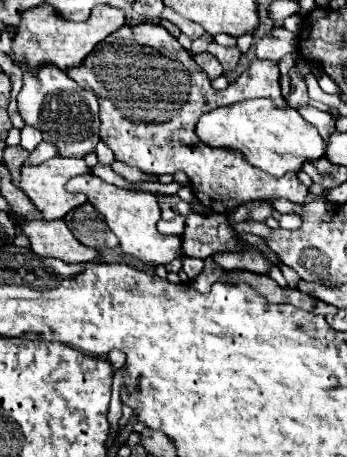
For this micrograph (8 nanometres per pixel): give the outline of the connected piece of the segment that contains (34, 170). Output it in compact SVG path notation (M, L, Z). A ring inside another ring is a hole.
M55 156L55 158L45 160L39 166L23 166L21 168L21 190L29 196L29 200L43 214L43 218L57 220L57 218L63 218L69 210L73 210L73 208L77 208L77 206L87 202L85 194L71 194L71 192L65 190L67 180L71 180L73 176L85 174L85 172L91 172L91 170L89 170L89 166L83 160Z

